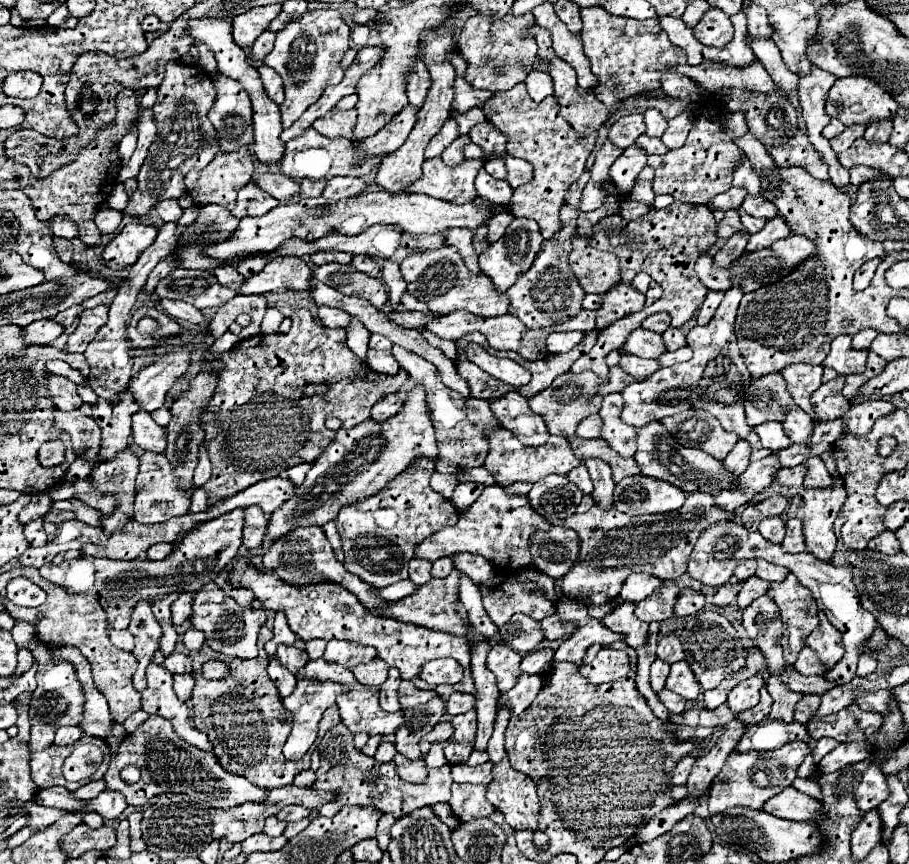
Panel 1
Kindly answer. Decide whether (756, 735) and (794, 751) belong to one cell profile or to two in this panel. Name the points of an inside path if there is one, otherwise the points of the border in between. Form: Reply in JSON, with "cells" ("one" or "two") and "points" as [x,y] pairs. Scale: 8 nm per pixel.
{"cells":"two","points":[[736,751],[745,753],[749,752],[749,750],[759,752],[778,750],[785,746],[785,744],[794,741],[805,742],[812,751]]}

